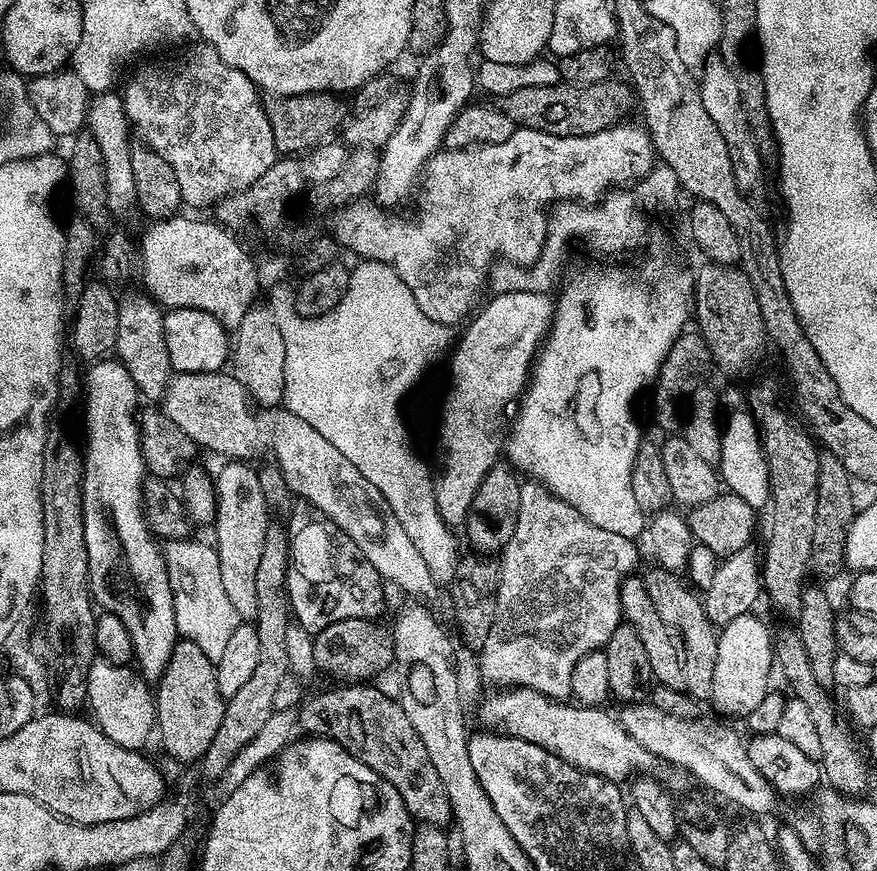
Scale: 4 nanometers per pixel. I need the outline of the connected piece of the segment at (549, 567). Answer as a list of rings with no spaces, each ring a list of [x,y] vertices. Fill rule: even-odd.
[[[535,482],[521,483],[514,534],[510,538],[510,542],[504,545],[502,555],[498,560],[500,581],[496,587],[492,622],[488,626],[488,633],[483,644],[479,645],[478,648],[478,652],[480,652],[481,678],[488,684],[496,684],[492,686],[500,690],[533,688],[535,692],[541,692],[541,694],[548,696],[551,700],[567,701],[572,696],[572,674],[576,663],[587,652],[603,649],[604,645],[608,643],[610,634],[614,634],[616,627],[622,623],[620,614],[620,583],[637,571],[635,547],[637,548],[637,545],[629,537],[620,534],[610,534],[610,530],[602,530],[598,526],[594,526],[589,520],[583,520],[578,514],[578,510],[574,510],[574,506],[562,502],[553,492],[549,492],[543,484]]]

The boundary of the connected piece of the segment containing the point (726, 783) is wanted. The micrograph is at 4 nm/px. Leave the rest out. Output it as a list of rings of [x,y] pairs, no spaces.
[[[628,702],[618,713],[622,730],[642,746],[657,761],[665,760],[668,764],[677,764],[685,768],[700,784],[705,784],[712,792],[717,792],[724,800],[745,808],[748,812],[768,812],[778,801],[777,793],[750,766],[747,747],[740,744],[740,736],[732,728],[727,728],[719,719],[692,720],[682,716],[671,716],[661,710],[655,703]]]

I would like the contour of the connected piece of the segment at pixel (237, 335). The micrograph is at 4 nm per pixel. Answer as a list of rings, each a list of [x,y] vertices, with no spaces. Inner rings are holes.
[[[253,306],[250,311],[244,315],[242,322],[236,325],[234,329],[234,339],[230,344],[230,368],[234,373],[236,380],[242,382],[242,386],[248,392],[249,397],[261,408],[275,408],[283,401],[284,398],[284,371],[286,370],[286,345],[282,342],[282,334],[274,322],[274,314],[266,306]]]

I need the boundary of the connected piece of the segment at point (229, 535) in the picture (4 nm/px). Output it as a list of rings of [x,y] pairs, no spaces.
[[[224,462],[220,473],[214,476],[216,490],[216,540],[214,547],[218,554],[218,567],[222,569],[222,587],[226,589],[228,601],[240,615],[241,621],[255,621],[258,614],[257,571],[258,561],[262,559],[262,542],[266,538],[266,530],[270,523],[270,509],[264,501],[264,491],[260,486],[260,475],[257,469],[248,462]]]

